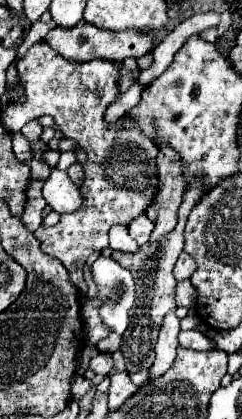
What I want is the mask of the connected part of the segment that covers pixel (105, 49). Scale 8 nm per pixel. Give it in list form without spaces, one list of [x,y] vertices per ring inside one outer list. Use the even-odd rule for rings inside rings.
[[[80,22],[78,26],[74,26],[74,30],[50,30],[46,34],[46,42],[62,56],[66,56],[68,60],[80,60],[80,62],[88,62],[88,60],[110,60],[110,62],[122,62],[126,58],[140,58],[144,54],[148,54],[154,48],[154,34],[152,32],[136,32],[136,30],[122,30],[122,32],[110,32],[110,30],[102,30],[96,28],[88,22]]]

